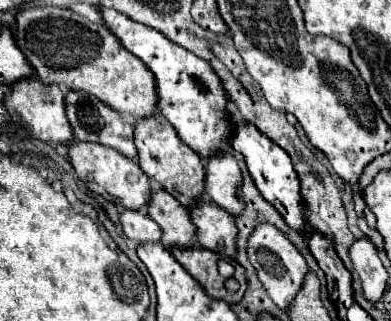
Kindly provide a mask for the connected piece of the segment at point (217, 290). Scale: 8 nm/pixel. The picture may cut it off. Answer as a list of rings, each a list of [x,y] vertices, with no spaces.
[[[173,247],[171,253],[203,285],[203,289],[209,297],[223,299],[229,305],[235,305],[243,299],[243,293],[247,289],[247,273],[239,263],[233,263],[237,269],[235,279],[239,283],[239,289],[235,293],[227,293],[225,291],[225,279],[219,275],[219,269],[217,269],[217,263],[221,261],[219,253],[211,253],[203,247],[187,247],[187,249]]]

